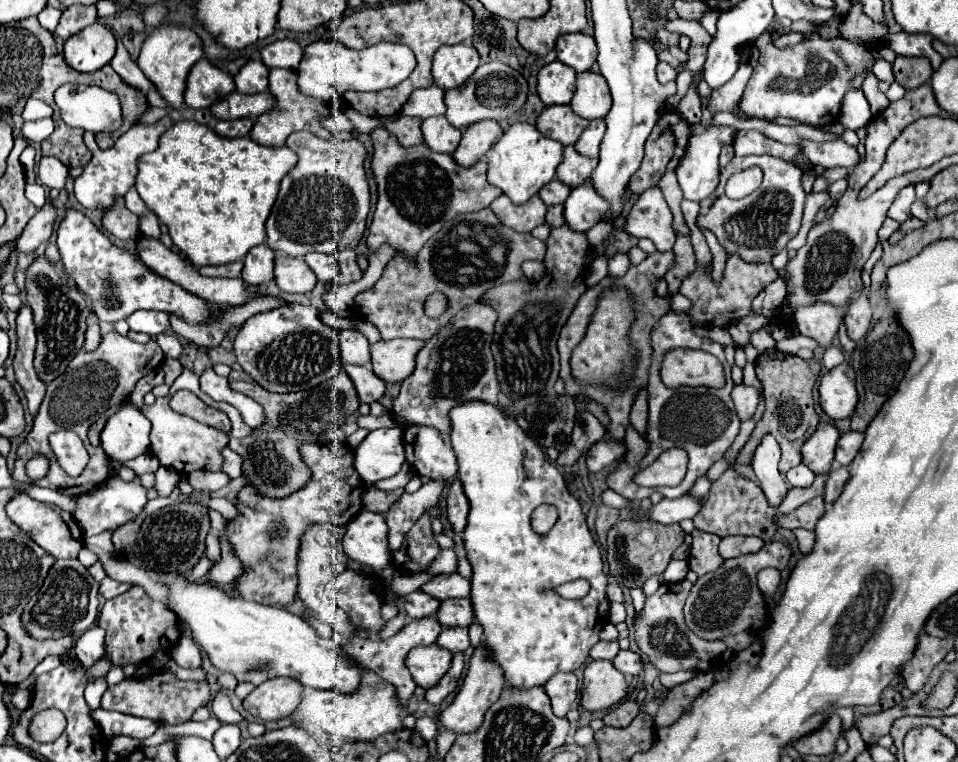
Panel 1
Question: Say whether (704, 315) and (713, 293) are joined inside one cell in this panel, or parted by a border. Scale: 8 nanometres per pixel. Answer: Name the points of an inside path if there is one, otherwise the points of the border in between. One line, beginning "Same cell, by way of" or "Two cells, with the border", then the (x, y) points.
Same cell, by way of (704, 301)

